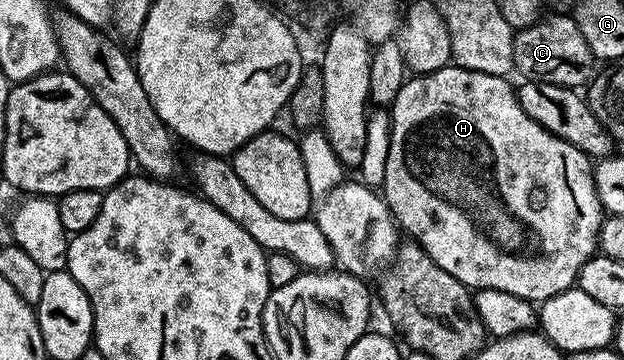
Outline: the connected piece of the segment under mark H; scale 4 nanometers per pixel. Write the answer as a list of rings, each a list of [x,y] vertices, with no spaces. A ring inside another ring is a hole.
[[[456,66],[410,75],[399,94],[391,101],[392,128],[383,197],[400,231],[405,236],[409,235],[406,237],[416,242],[432,258],[435,266],[447,270],[451,278],[459,278],[459,282],[463,282],[470,290],[503,290],[530,302],[540,302],[576,285],[579,270],[598,251],[597,235],[601,229],[603,209],[593,181],[594,165],[590,157],[583,150],[571,146],[571,142],[563,142],[563,138],[548,132],[535,118],[531,118],[531,114],[527,114],[519,102],[517,88],[509,85],[509,82],[504,76],[483,74]]]

